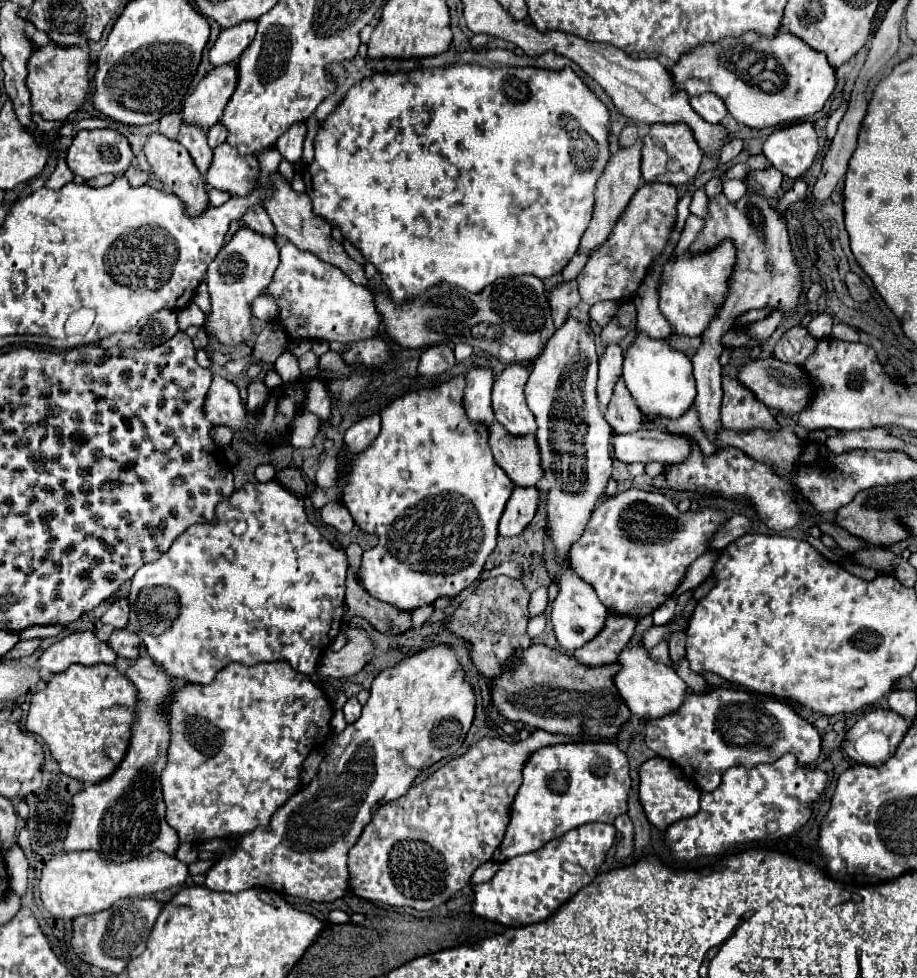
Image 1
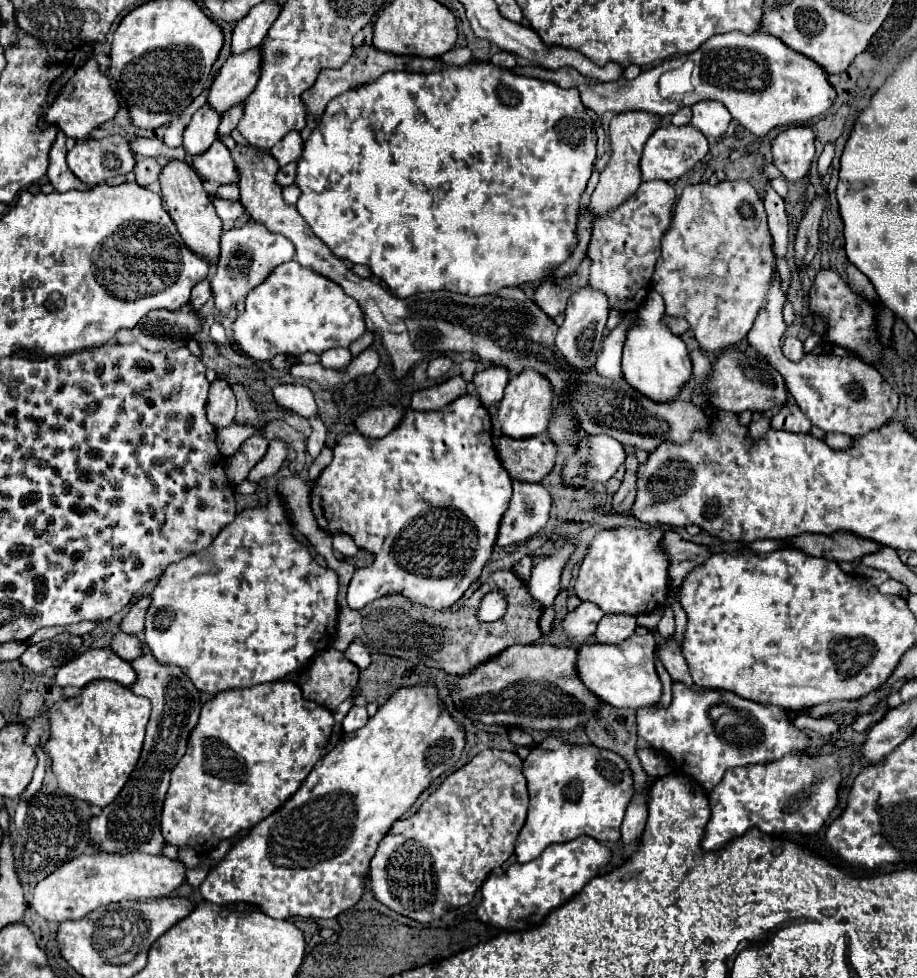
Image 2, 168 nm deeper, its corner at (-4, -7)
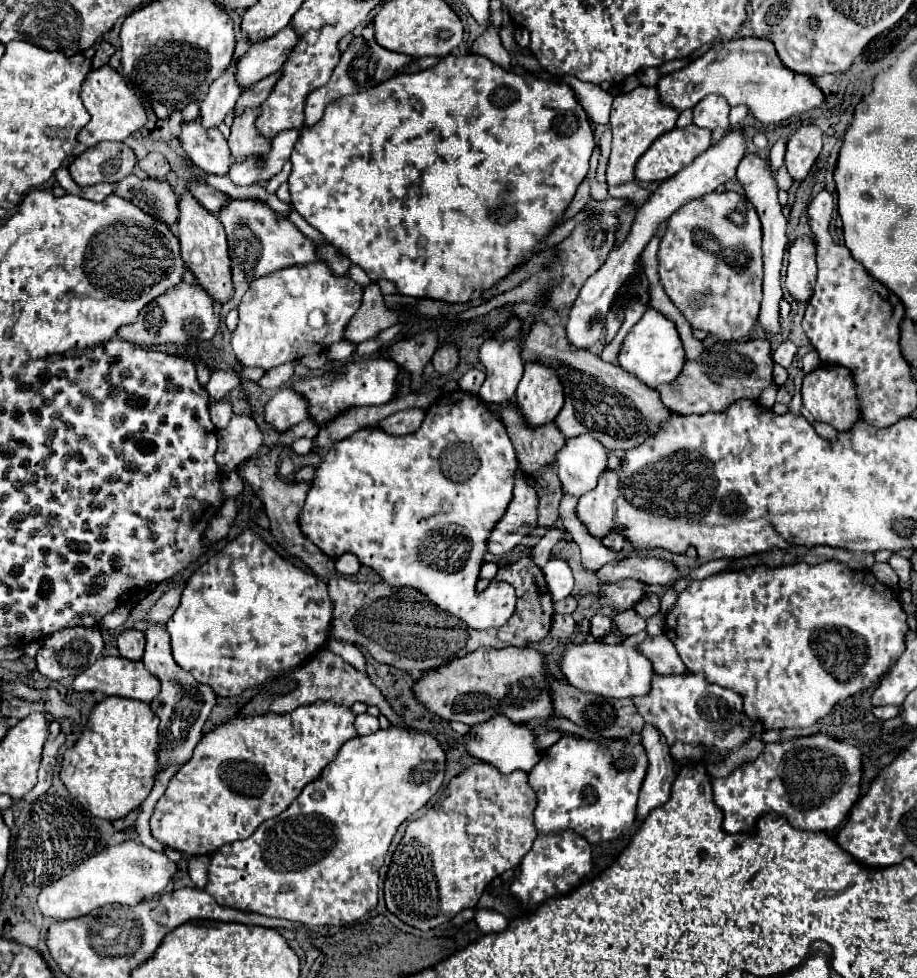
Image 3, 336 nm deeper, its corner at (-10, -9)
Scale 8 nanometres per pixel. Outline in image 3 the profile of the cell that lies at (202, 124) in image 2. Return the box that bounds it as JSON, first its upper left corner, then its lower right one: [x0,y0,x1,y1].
[200,64,242,128]

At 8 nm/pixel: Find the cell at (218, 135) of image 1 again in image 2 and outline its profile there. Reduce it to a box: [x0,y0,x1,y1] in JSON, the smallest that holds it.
[218,104,242,136]

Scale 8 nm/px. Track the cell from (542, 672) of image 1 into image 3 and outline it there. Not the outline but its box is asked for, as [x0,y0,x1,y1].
[414,648,554,726]

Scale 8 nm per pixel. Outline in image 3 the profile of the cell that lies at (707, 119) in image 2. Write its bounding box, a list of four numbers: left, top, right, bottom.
[694,94,730,132]

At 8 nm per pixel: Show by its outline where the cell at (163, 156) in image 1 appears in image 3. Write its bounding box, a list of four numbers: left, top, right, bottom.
[178,190,234,304]

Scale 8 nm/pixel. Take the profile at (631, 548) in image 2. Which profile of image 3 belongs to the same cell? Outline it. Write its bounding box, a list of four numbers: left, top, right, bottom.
[600,580,644,610]

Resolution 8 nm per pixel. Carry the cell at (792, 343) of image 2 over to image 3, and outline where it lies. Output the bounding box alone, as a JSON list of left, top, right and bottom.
[774,340,796,368]

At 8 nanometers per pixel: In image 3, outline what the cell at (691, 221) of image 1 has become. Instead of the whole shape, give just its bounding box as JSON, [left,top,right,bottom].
[618,308,684,388]

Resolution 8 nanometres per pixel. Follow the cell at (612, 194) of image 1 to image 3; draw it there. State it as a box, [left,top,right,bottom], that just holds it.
[606,86,678,186]

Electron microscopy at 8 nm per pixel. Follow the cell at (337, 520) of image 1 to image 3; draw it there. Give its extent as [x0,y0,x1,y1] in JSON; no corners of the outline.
[336,554,360,576]

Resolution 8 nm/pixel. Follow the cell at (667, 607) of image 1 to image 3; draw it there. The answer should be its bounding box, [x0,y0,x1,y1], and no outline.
[558,632,652,698]

